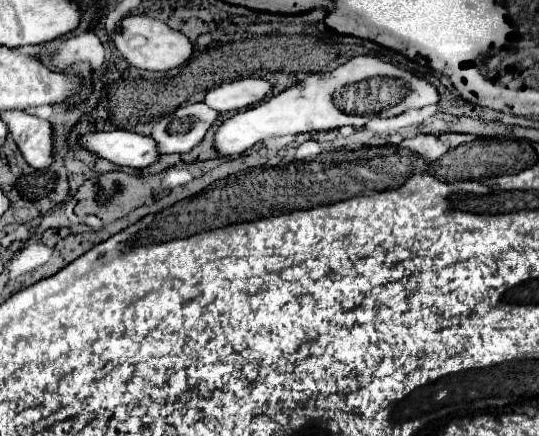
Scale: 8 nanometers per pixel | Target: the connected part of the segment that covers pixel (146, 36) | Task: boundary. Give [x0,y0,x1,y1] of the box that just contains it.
[115,17,193,71]

